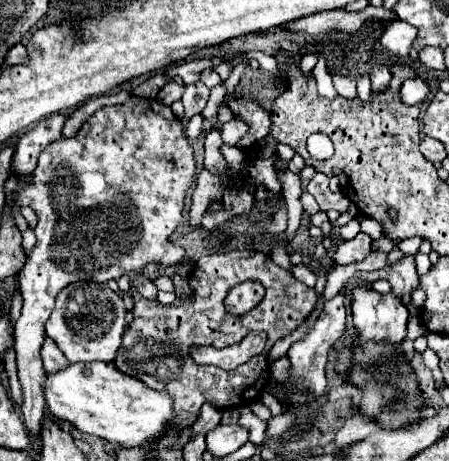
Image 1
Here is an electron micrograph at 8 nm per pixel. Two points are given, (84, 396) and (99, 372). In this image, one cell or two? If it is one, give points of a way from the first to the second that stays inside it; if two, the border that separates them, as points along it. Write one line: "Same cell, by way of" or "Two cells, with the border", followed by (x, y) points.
Same cell, by way of (79, 396)

